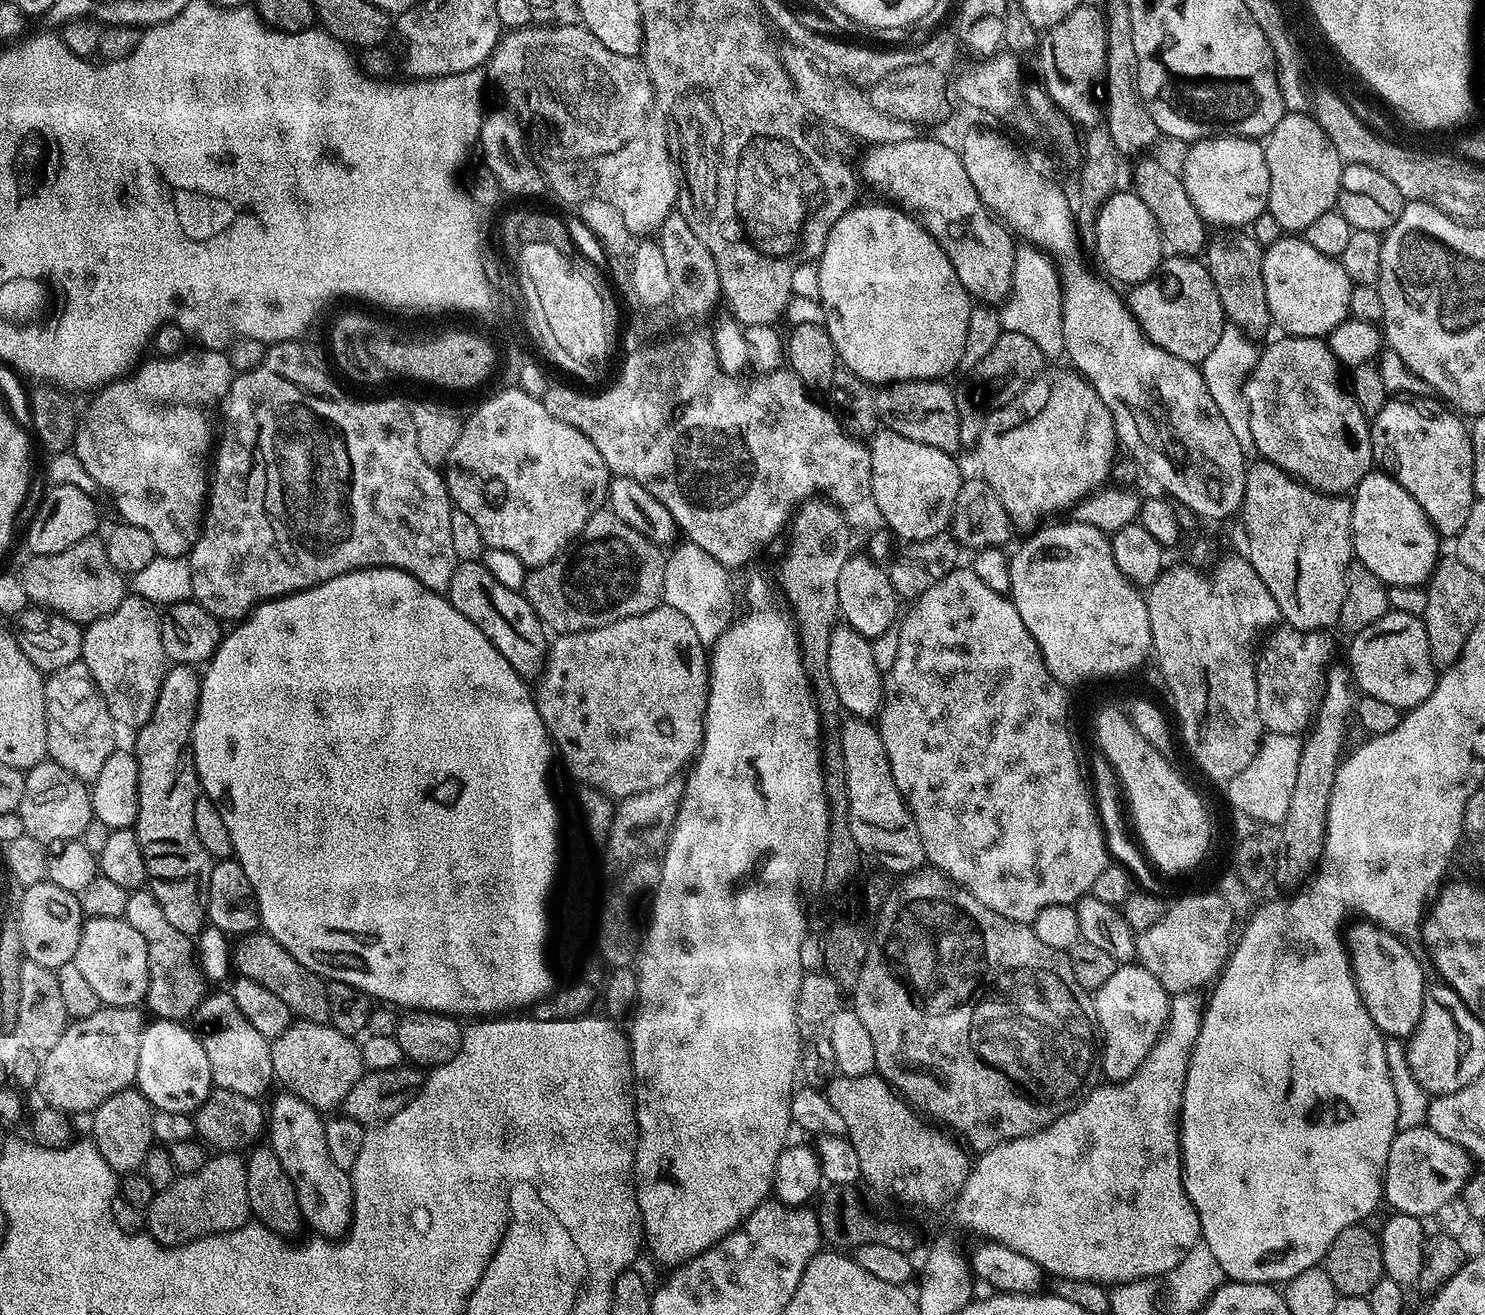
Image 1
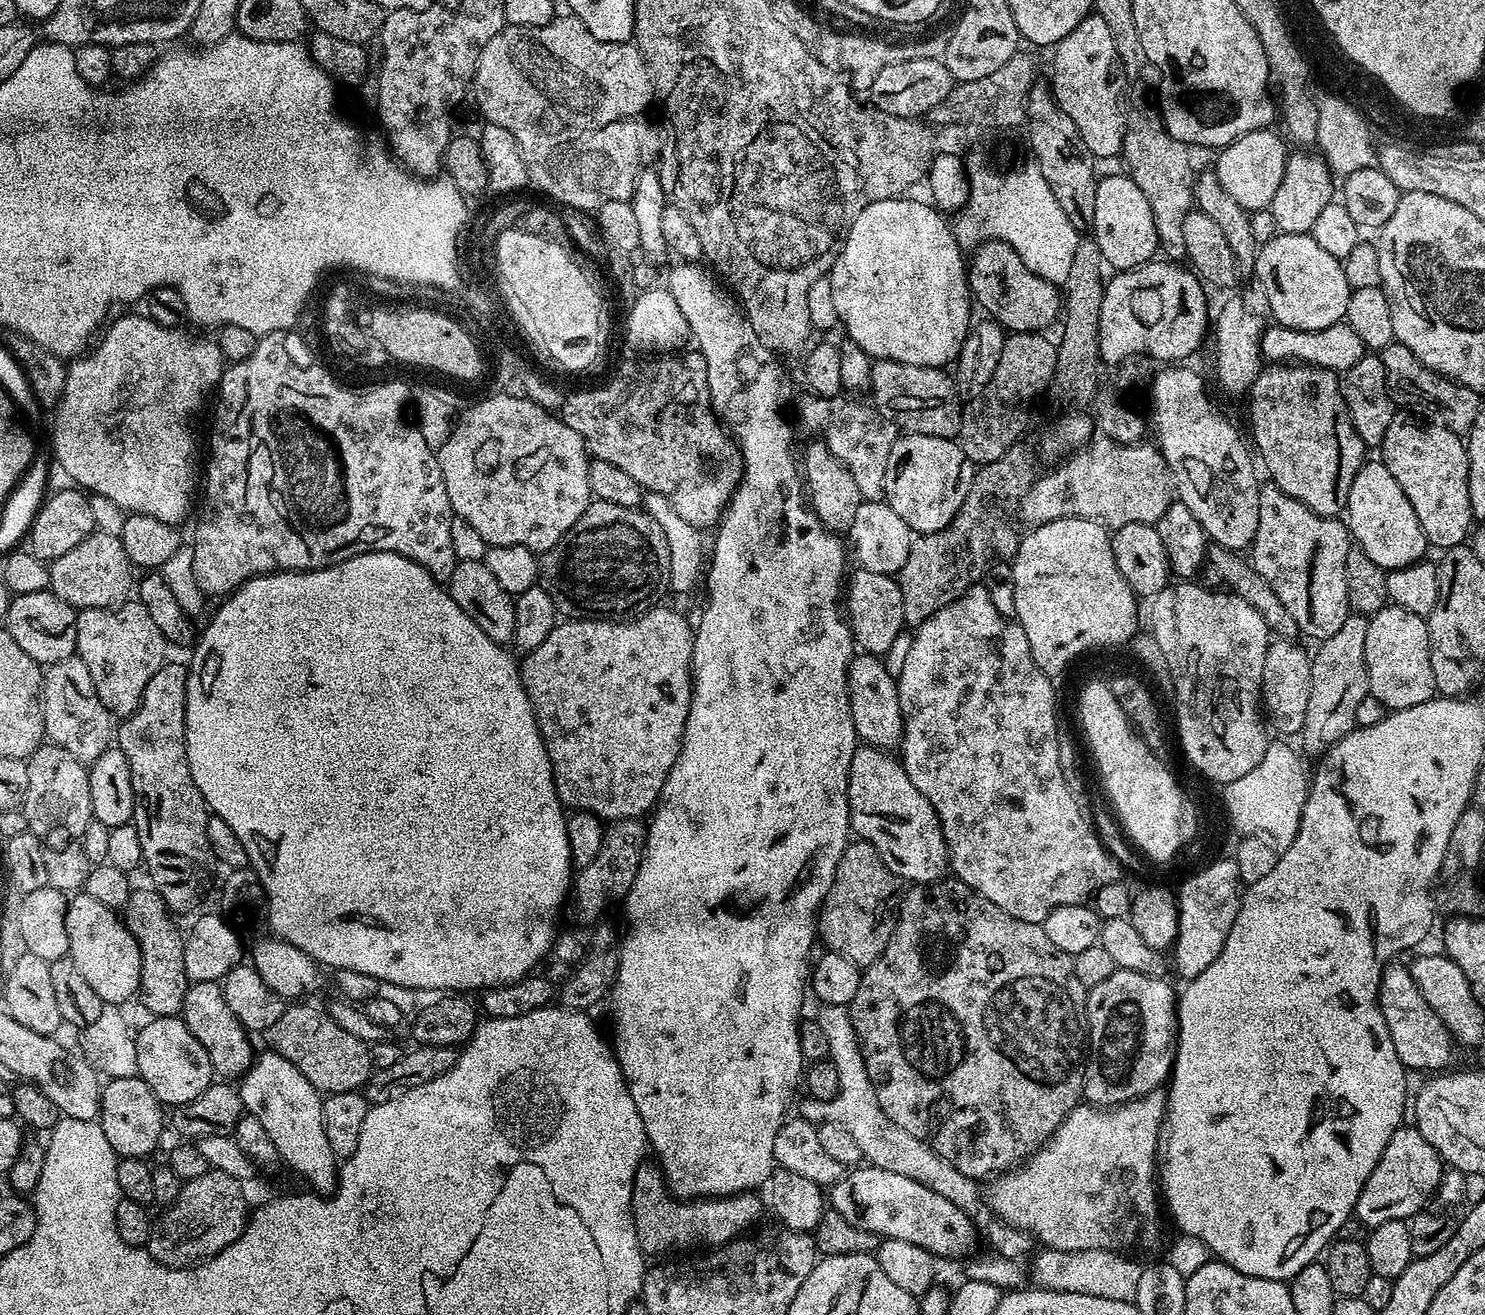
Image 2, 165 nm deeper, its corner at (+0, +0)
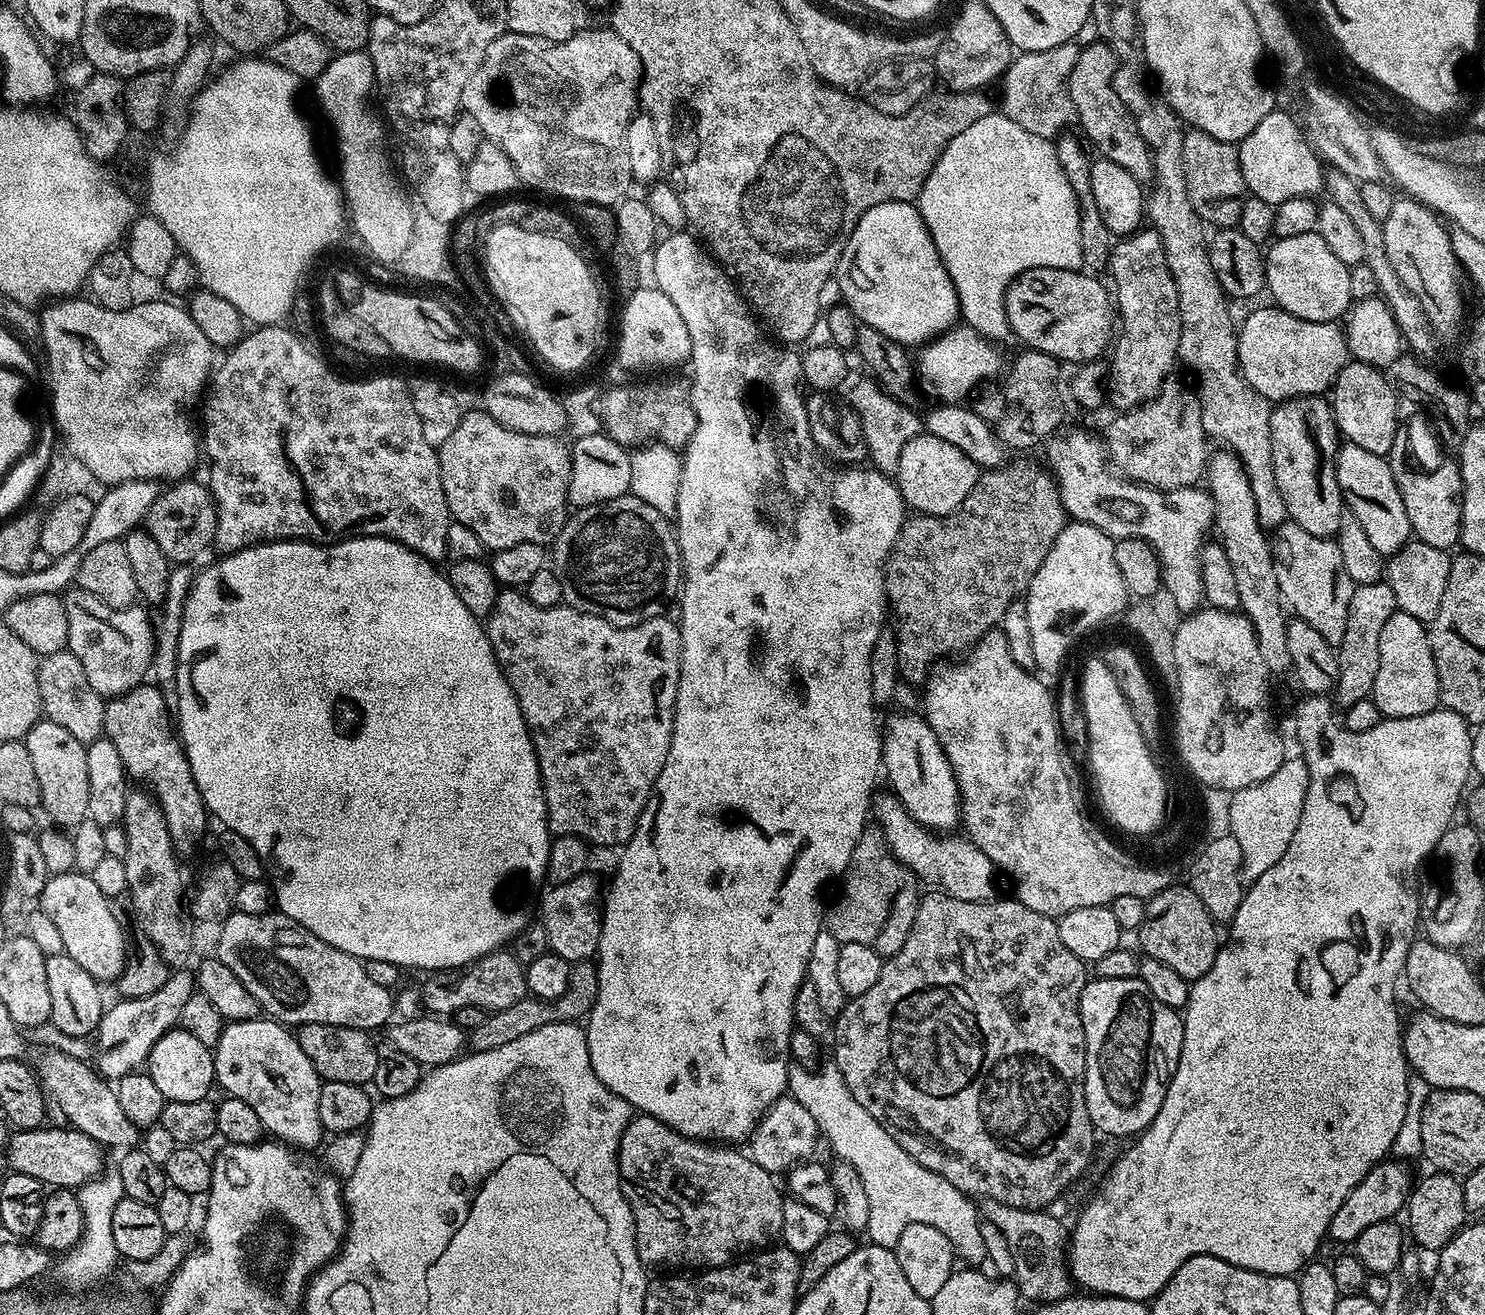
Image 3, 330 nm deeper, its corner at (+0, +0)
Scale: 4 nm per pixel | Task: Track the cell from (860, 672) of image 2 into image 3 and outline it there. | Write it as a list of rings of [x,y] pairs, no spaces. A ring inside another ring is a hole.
[[[923,715],[916,716],[892,716],[882,728],[882,772],[892,785],[891,791],[902,802],[909,814],[924,828],[931,828],[933,831],[948,834],[953,831],[952,827],[961,823],[960,818],[960,788],[957,786],[956,775],[952,772],[950,762],[942,750],[936,735]]]

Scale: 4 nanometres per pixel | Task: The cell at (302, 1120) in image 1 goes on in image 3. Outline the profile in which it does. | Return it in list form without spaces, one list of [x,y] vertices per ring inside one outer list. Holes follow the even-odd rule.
[[[271,1018],[225,1023],[214,1049],[214,1070],[216,1084],[224,1087],[227,1095],[242,1098],[242,1102],[248,1103],[254,1109],[254,1114],[258,1114],[258,1122],[262,1122],[269,1137],[300,1150],[312,1148],[316,1143],[319,1145],[325,1139],[326,1133],[318,1118],[318,1094],[322,1081],[310,1058],[306,1058],[302,1046],[298,1046],[296,1033],[291,1027]]]

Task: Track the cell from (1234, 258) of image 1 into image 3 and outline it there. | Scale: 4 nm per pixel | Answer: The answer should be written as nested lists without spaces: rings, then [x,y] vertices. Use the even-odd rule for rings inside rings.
[[[1198,128],[1185,131],[1183,135],[1182,167],[1185,170],[1185,186],[1191,205],[1205,225],[1215,226],[1217,229],[1237,227],[1246,195],[1239,147],[1218,138],[1210,138],[1210,134]]]

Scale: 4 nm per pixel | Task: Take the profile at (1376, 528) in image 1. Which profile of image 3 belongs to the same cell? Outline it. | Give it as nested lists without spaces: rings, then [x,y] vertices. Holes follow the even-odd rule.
[[[1344,442],[1336,453],[1336,473],[1347,511],[1352,512],[1358,522],[1362,522],[1374,550],[1378,550],[1378,554],[1385,558],[1402,550],[1412,536],[1412,527],[1410,518],[1406,518],[1406,506],[1402,506],[1402,494],[1394,482],[1387,459],[1370,454],[1370,450],[1362,450],[1362,446]]]

